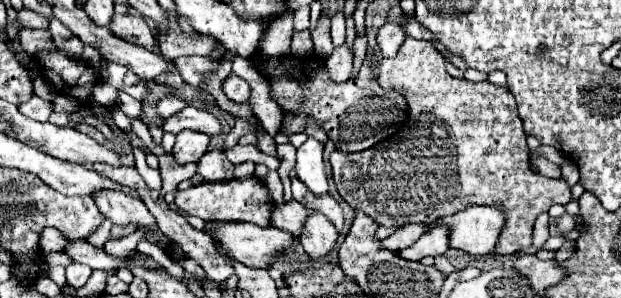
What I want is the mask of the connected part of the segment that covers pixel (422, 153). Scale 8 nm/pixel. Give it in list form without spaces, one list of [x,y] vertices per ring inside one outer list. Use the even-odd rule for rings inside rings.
[[[412,37],[404,41],[396,57],[378,63],[378,81],[384,89],[396,89],[406,95],[410,115],[392,139],[368,151],[348,155],[340,151],[332,153],[334,183],[340,197],[354,211],[364,211],[364,215],[378,221],[378,225],[398,229],[410,223],[434,223],[470,205],[498,205],[504,213],[504,229],[492,253],[512,255],[532,245],[532,227],[542,211],[548,211],[556,203],[566,205],[570,201],[570,187],[564,179],[548,179],[530,167],[526,133],[522,133],[522,121],[508,87],[496,87],[488,81],[472,83],[454,79],[444,69],[442,55],[428,41]]]

